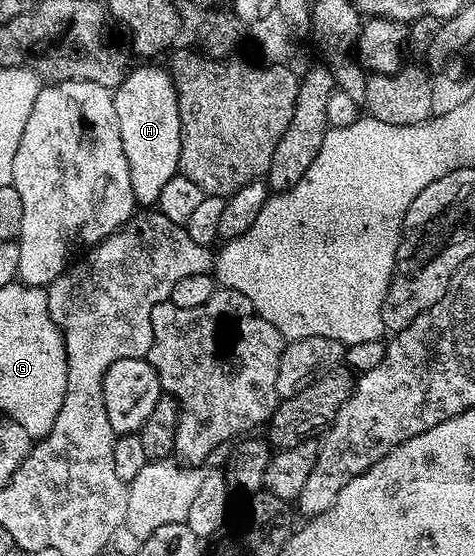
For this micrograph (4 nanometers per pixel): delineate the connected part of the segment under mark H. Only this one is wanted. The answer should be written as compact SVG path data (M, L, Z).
M138 64L129 71L126 79L113 91L116 104L116 120L120 120L120 140L124 140L124 156L128 160L128 172L132 176L132 192L135 203L150 208L157 203L158 197L164 189L164 184L179 173L180 160L180 112L178 111L178 93L174 90L174 80L170 77L169 69L162 70L158 64Z

